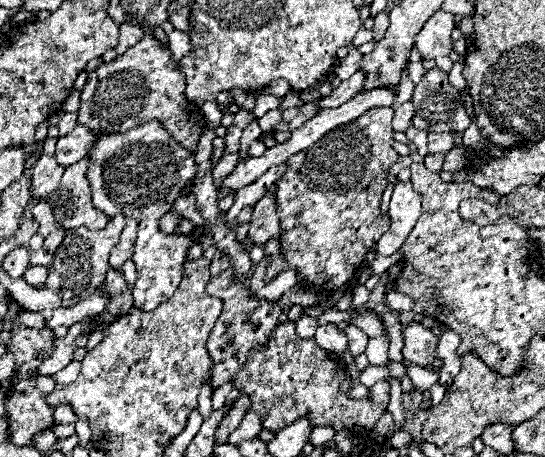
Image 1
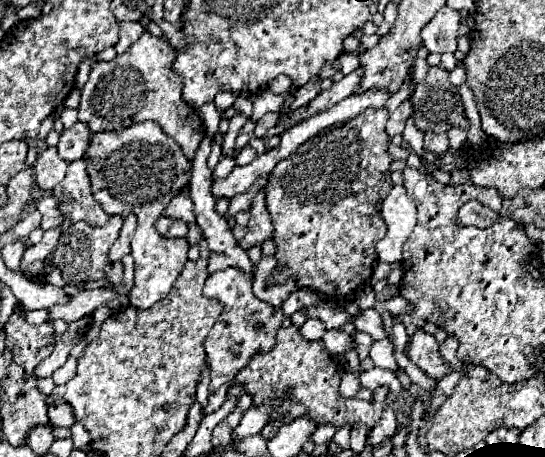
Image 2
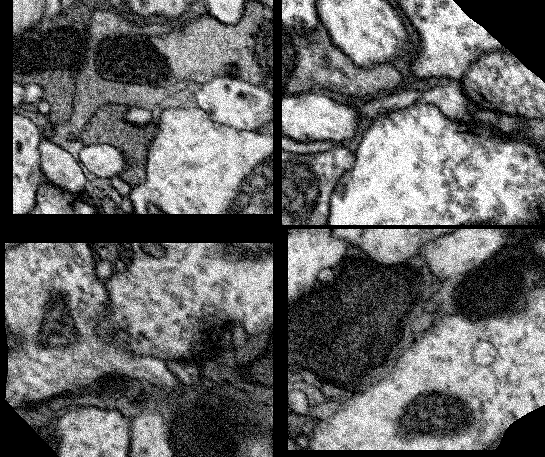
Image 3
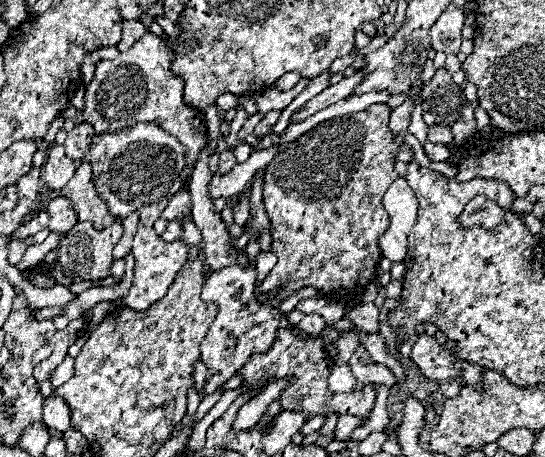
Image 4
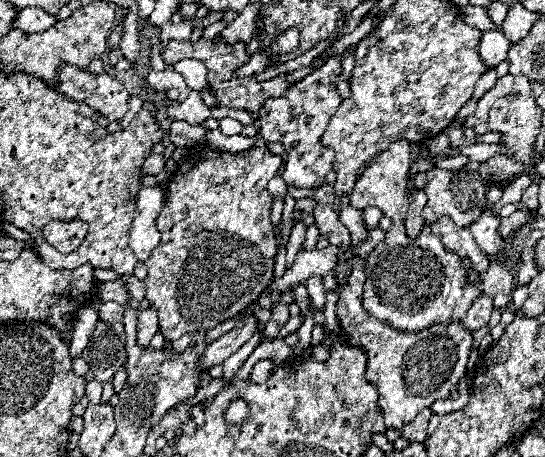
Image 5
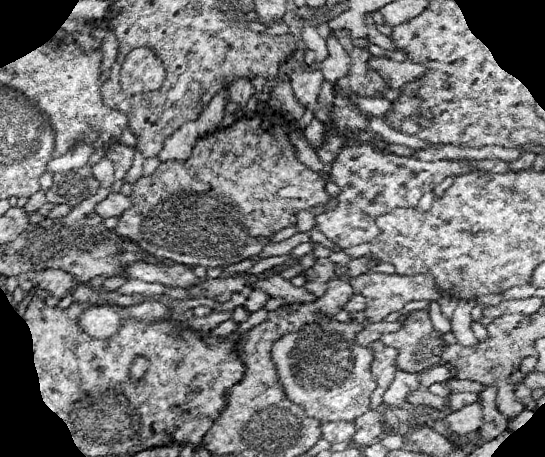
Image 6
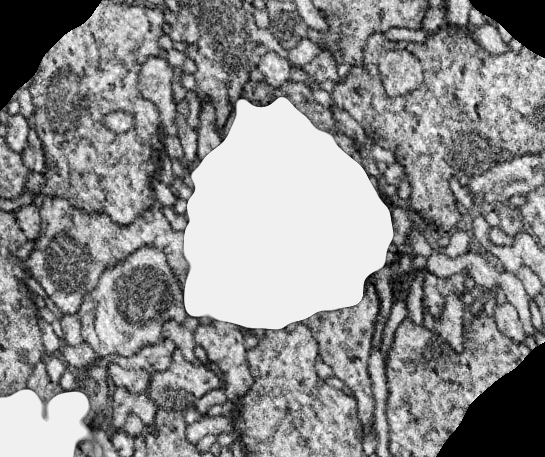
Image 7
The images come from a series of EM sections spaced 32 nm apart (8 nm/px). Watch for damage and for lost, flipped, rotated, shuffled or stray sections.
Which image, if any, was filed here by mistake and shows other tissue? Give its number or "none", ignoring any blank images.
3

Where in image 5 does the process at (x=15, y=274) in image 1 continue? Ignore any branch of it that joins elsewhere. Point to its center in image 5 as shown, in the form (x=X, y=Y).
(x=530, y=200)

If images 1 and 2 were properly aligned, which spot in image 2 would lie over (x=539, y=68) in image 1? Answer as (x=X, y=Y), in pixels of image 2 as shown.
(x=541, y=66)

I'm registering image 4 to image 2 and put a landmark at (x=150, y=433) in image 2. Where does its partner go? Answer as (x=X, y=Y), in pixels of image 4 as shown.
(x=147, y=432)

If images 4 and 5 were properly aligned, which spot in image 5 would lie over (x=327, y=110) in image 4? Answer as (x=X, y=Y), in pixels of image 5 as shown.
(x=220, y=334)

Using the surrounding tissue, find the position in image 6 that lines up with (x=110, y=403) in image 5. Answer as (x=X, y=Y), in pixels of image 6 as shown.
(x=33, y=221)

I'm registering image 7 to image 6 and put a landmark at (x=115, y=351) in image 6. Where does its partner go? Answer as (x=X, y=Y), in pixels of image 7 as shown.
(x=130, y=98)

